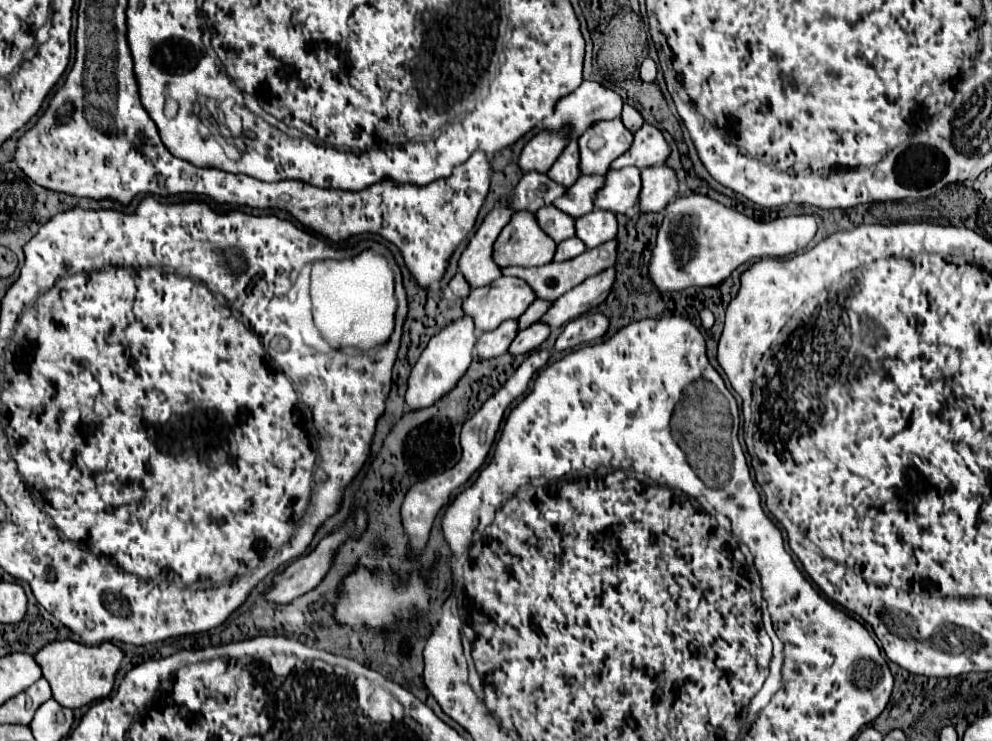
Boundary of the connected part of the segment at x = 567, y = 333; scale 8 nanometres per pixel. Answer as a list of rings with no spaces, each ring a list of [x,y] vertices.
[[[599,311],[590,312],[570,321],[556,339],[556,351],[568,351],[578,345],[594,343],[608,333],[609,319]]]

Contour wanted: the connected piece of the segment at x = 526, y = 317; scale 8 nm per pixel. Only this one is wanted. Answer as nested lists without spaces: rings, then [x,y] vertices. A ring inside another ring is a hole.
[[[534,301],[526,311],[524,311],[524,315],[520,315],[520,329],[526,329],[528,325],[532,325],[532,323],[536,323],[536,321],[540,321],[542,319],[542,315],[548,311],[548,307],[552,307],[552,301]]]

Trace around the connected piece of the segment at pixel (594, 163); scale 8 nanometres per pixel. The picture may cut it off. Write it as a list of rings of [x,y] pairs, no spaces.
[[[622,119],[598,121],[594,129],[586,129],[578,139],[582,175],[606,173],[610,163],[630,149],[634,135],[622,125]]]

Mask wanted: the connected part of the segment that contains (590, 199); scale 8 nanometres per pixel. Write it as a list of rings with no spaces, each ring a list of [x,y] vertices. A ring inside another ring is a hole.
[[[594,175],[594,177],[580,177],[564,197],[554,201],[554,207],[560,211],[572,215],[574,219],[594,211],[594,193],[602,189],[602,181],[606,181],[604,175]]]

